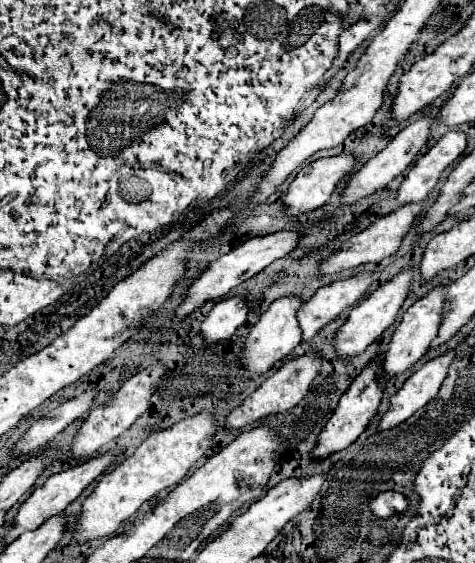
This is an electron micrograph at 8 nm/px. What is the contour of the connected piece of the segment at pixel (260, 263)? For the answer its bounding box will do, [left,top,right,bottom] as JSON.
[176,230,302,322]

